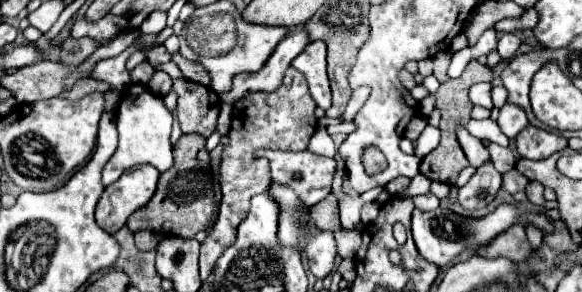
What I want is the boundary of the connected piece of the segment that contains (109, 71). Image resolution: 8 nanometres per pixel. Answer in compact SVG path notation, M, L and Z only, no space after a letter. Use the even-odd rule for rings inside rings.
M142 34L139 37L139 40L125 49L121 55L99 61L99 63L97 63L97 67L93 69L91 77L93 77L93 79L99 79L99 81L107 81L111 87L115 87L115 89L119 89L119 91L121 91L121 89L125 89L125 87L129 87L131 77L129 77L129 71L127 71L127 67L125 67L125 63L127 63L127 59L129 59L129 55L140 50L140 46L153 45L158 35L159 34Z

